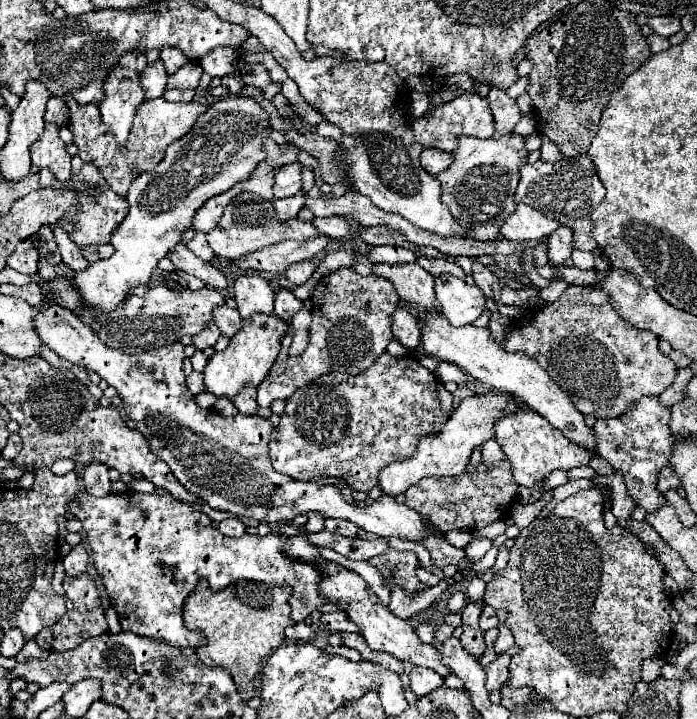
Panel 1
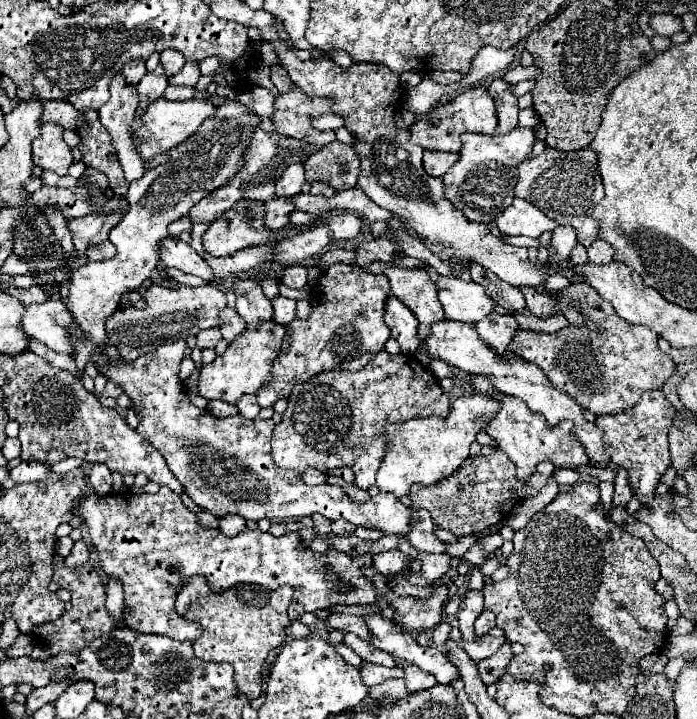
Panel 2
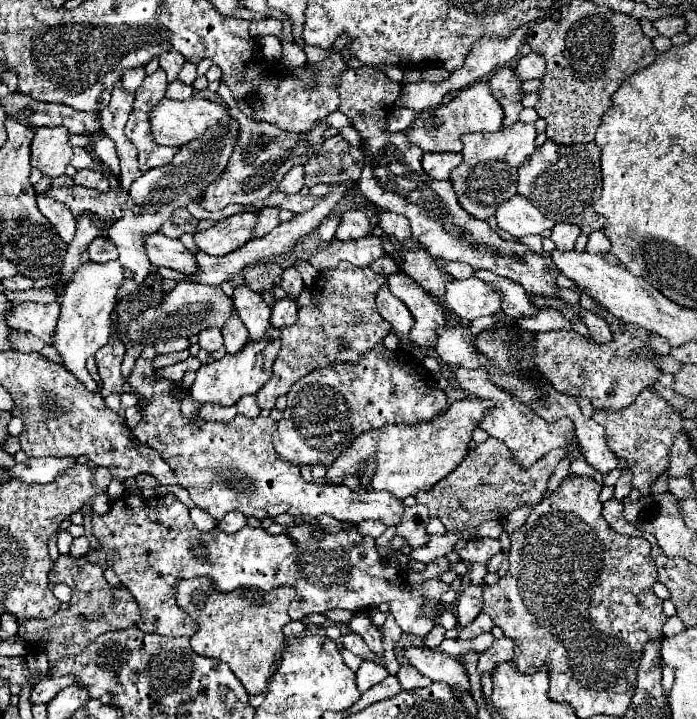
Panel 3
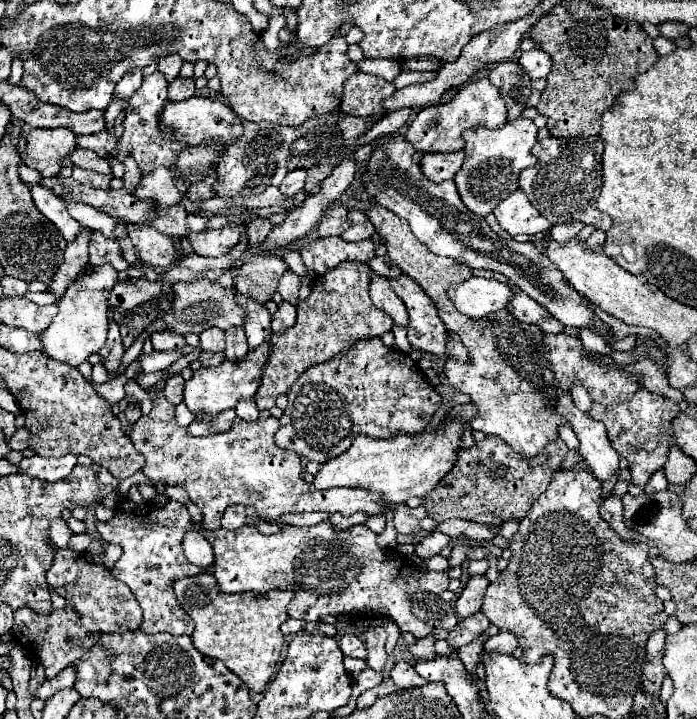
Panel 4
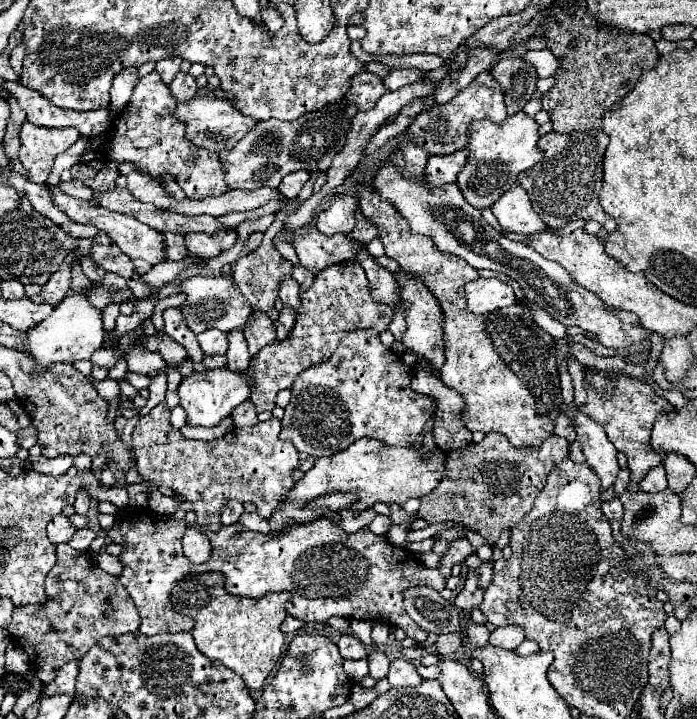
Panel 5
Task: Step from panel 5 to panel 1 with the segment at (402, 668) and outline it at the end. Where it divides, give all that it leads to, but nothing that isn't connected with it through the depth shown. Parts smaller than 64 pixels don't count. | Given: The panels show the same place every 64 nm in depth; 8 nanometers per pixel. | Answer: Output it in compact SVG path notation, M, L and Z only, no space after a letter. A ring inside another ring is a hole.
M416 666L416 668L412 668L412 672L410 672L410 688L412 688L412 692L418 694L418 696L426 696L426 694L430 694L432 690L440 688L442 684L444 684L444 678L438 676L436 672L428 670L428 668Z

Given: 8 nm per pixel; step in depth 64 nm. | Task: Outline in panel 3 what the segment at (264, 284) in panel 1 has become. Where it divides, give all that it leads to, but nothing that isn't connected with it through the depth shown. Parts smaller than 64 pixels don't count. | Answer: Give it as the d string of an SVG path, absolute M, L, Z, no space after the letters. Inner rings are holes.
M246 284L234 288L234 310L244 320L250 338L260 340L270 326L272 308L264 302L260 292L252 292Z

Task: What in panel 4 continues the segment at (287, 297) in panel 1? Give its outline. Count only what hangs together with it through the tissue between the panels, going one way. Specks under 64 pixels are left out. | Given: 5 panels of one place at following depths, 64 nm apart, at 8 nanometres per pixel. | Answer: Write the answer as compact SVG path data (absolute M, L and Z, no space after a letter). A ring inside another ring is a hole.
M282 302L276 310L276 314L272 316L272 332L276 332L276 334L284 332L286 328L290 328L294 324L294 320L296 320L296 306Z

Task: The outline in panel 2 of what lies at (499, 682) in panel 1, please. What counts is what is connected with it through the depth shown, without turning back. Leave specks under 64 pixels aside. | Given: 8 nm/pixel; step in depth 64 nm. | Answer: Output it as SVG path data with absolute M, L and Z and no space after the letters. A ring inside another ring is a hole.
M504 644L494 656L478 662L478 668L480 668L480 676L482 676L482 682L486 686L490 684L496 684L500 680L500 676L506 672L508 668L508 662L512 658L512 650L510 650L510 644Z

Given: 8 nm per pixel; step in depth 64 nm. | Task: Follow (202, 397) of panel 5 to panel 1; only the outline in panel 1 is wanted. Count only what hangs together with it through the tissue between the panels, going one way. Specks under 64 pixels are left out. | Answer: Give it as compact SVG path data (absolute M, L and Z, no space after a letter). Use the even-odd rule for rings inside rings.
M252 316L252 320L244 320L238 334L230 338L230 344L226 350L216 352L204 370L204 384L206 390L216 394L218 398L234 398L244 382L254 382L260 386L260 382L268 376L272 364L276 362L276 356L282 348L282 338L288 334L288 322L280 320L278 316Z

